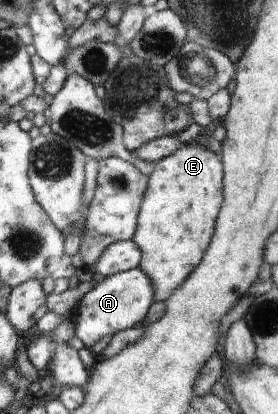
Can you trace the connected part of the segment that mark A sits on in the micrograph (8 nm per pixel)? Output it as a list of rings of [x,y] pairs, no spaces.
[[[132,268],[96,284],[77,301],[74,311],[68,317],[75,323],[77,338],[89,349],[108,334],[114,335],[144,324],[155,296],[154,281],[141,268]]]

